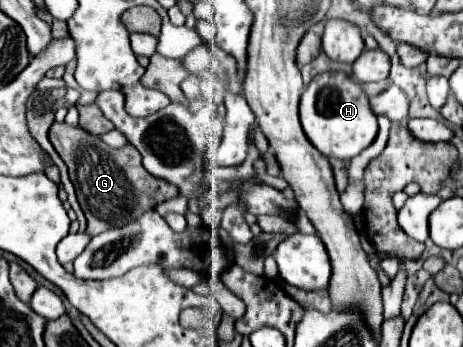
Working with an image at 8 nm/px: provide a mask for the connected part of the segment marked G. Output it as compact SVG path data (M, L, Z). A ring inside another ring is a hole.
M53 123L49 129L49 139L55 147L55 151L59 153L59 157L65 161L65 165L69 167L69 177L71 183L75 185L75 193L77 193L77 201L87 217L87 233L91 237L99 235L101 231L111 229L113 225L125 225L127 221L133 221L135 217L139 217L139 213L145 213L147 209L153 209L155 205L177 197L179 189L175 185L171 185L165 179L153 177L141 163L141 153L133 147L133 145L125 145L121 149L111 149L109 145L105 145L97 135L87 133L85 129L79 129L79 125L67 125L67 123Z

